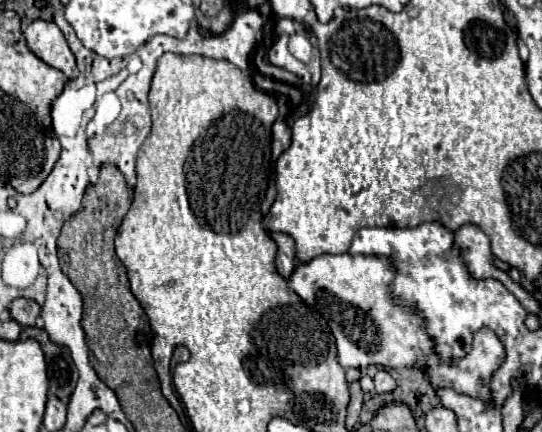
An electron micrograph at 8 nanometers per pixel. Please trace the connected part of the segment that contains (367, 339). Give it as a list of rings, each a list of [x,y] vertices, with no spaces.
[[[322,254],[308,264],[296,264],[292,274],[292,290],[310,306],[314,306],[328,322],[334,340],[338,362],[344,368],[420,368],[428,374],[430,384],[438,388],[452,388],[482,400],[492,408],[492,374],[506,358],[504,344],[490,328],[474,332],[472,350],[454,360],[442,360],[436,354],[434,338],[424,330],[424,320],[414,308],[394,304],[390,284],[396,278],[396,268],[388,256],[364,254]]]

